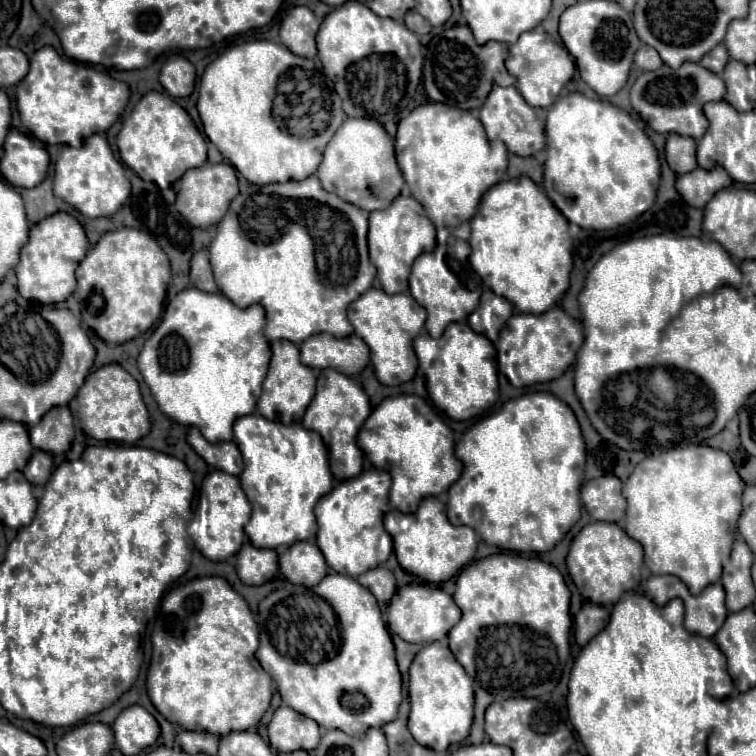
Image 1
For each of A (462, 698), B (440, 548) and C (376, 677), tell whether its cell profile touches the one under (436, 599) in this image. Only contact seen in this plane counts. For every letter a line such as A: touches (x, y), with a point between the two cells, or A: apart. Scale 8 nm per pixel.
A: touches (427, 643)
B: touches (428, 583)
C: touches (386, 623)

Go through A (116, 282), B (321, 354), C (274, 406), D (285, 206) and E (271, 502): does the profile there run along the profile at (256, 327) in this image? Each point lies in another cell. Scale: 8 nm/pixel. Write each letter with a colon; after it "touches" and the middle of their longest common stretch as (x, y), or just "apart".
A: touches (160, 317)
B: apart
C: touches (261, 385)
D: touches (265, 317)
E: touches (236, 420)

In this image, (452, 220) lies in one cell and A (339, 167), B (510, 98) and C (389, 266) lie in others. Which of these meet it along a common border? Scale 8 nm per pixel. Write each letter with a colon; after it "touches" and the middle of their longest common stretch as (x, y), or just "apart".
A: touches (398, 165)
B: touches (484, 128)
C: touches (419, 203)

